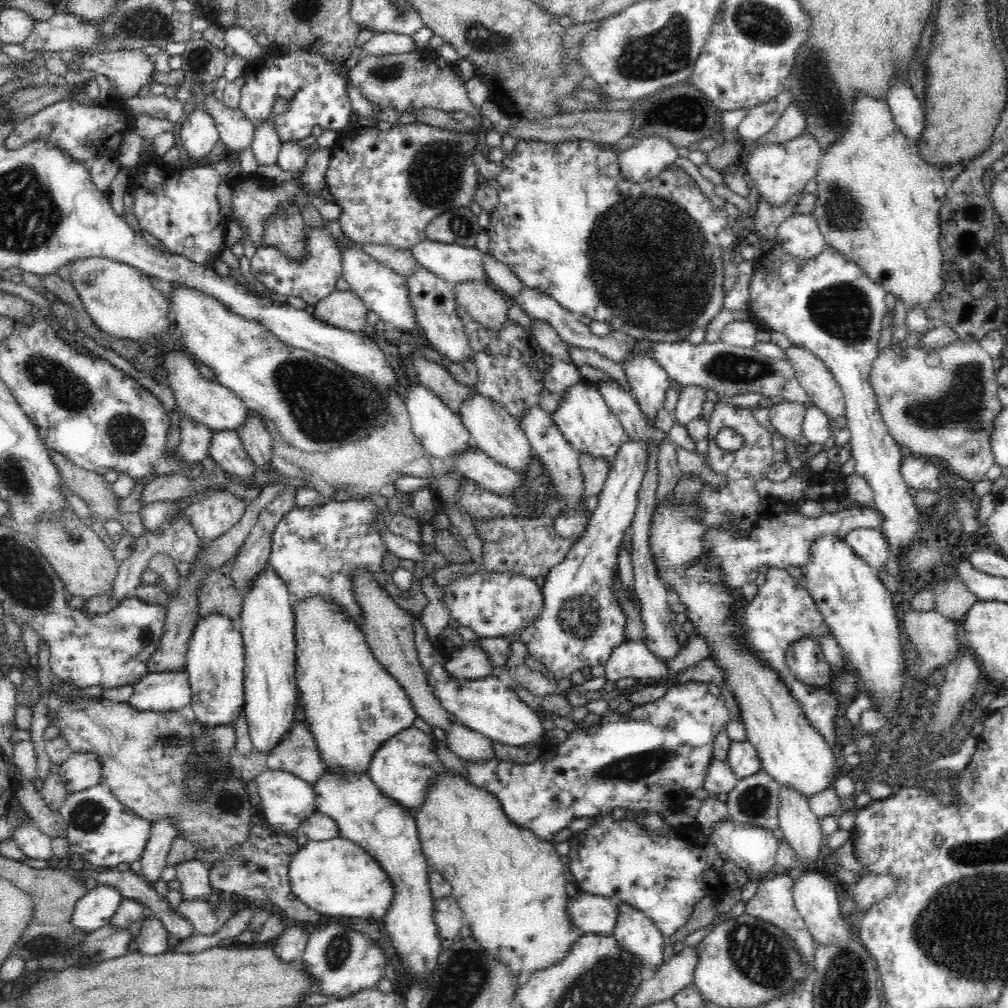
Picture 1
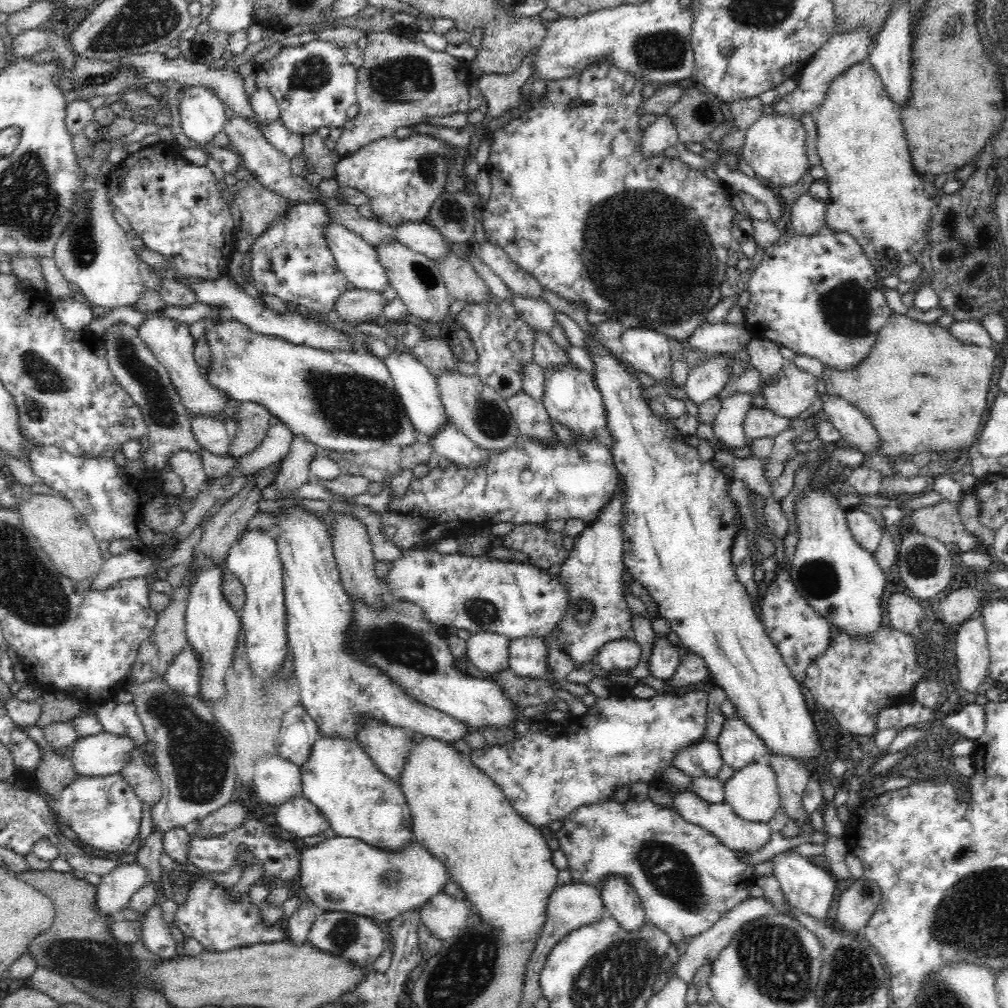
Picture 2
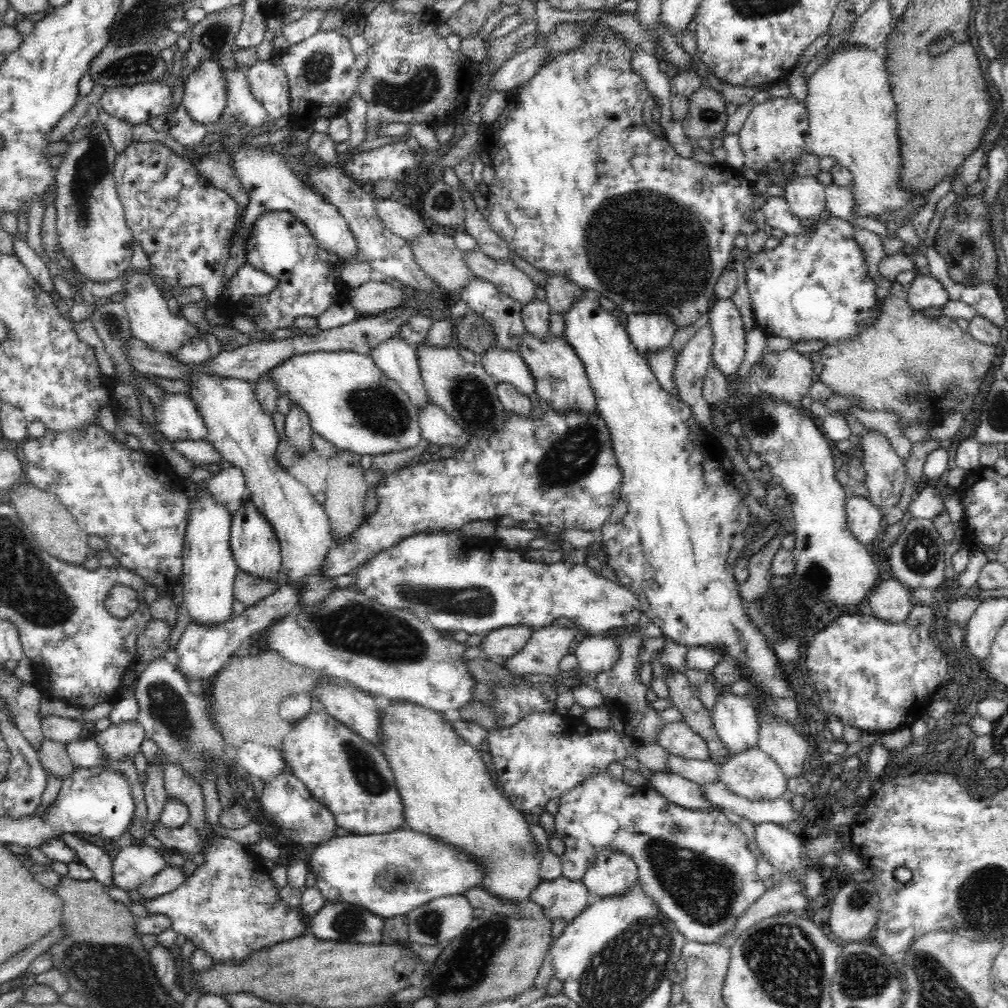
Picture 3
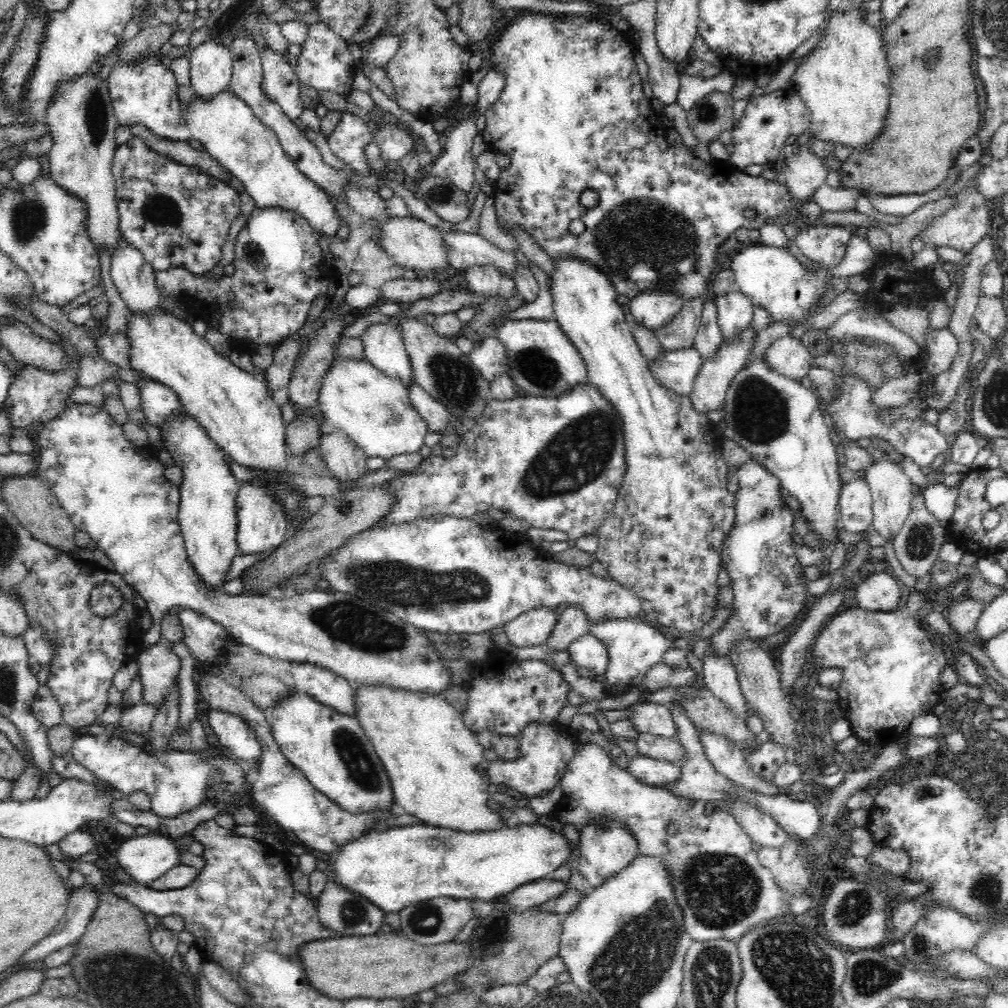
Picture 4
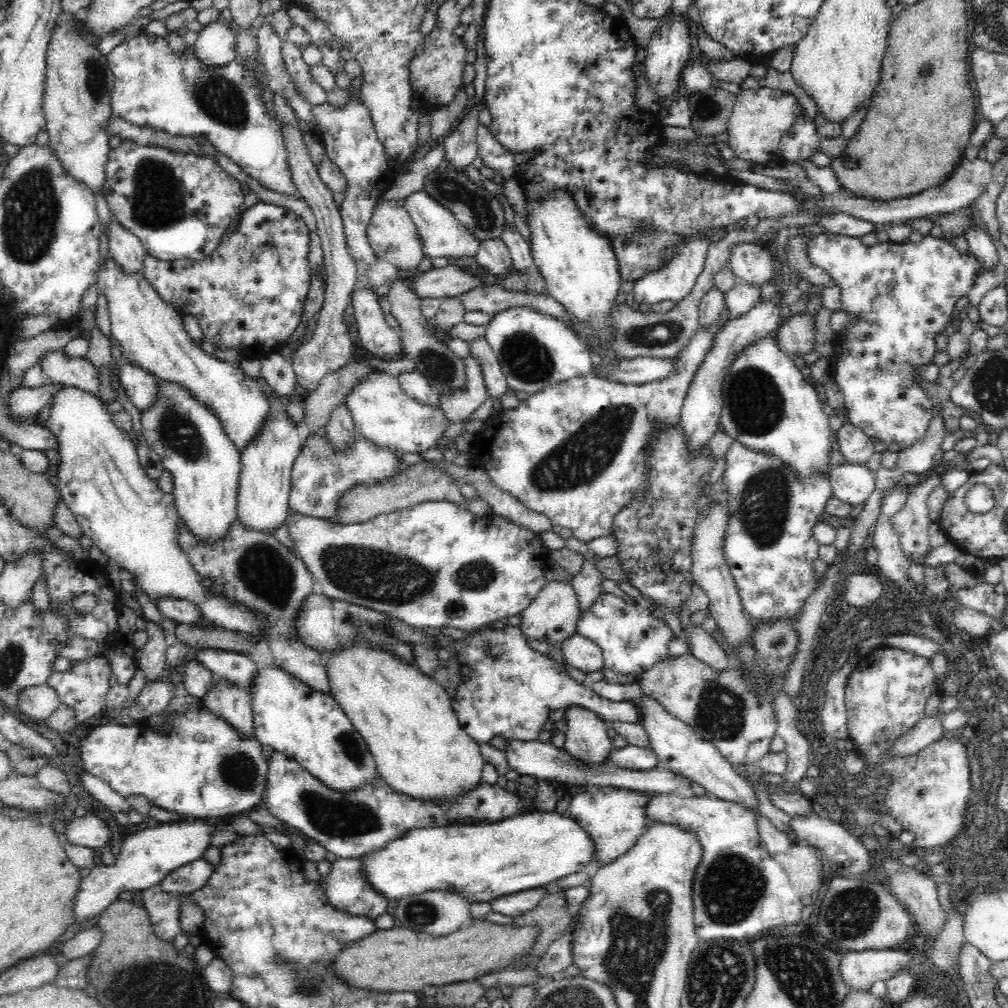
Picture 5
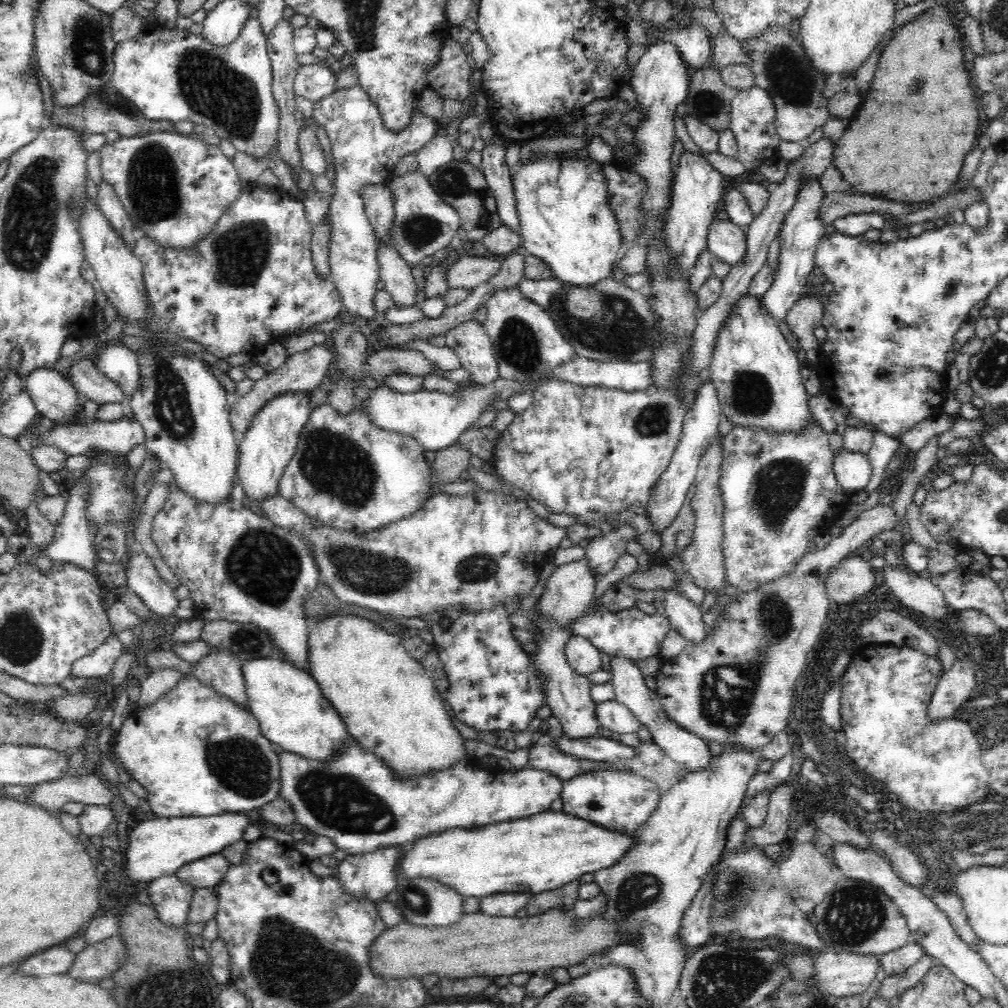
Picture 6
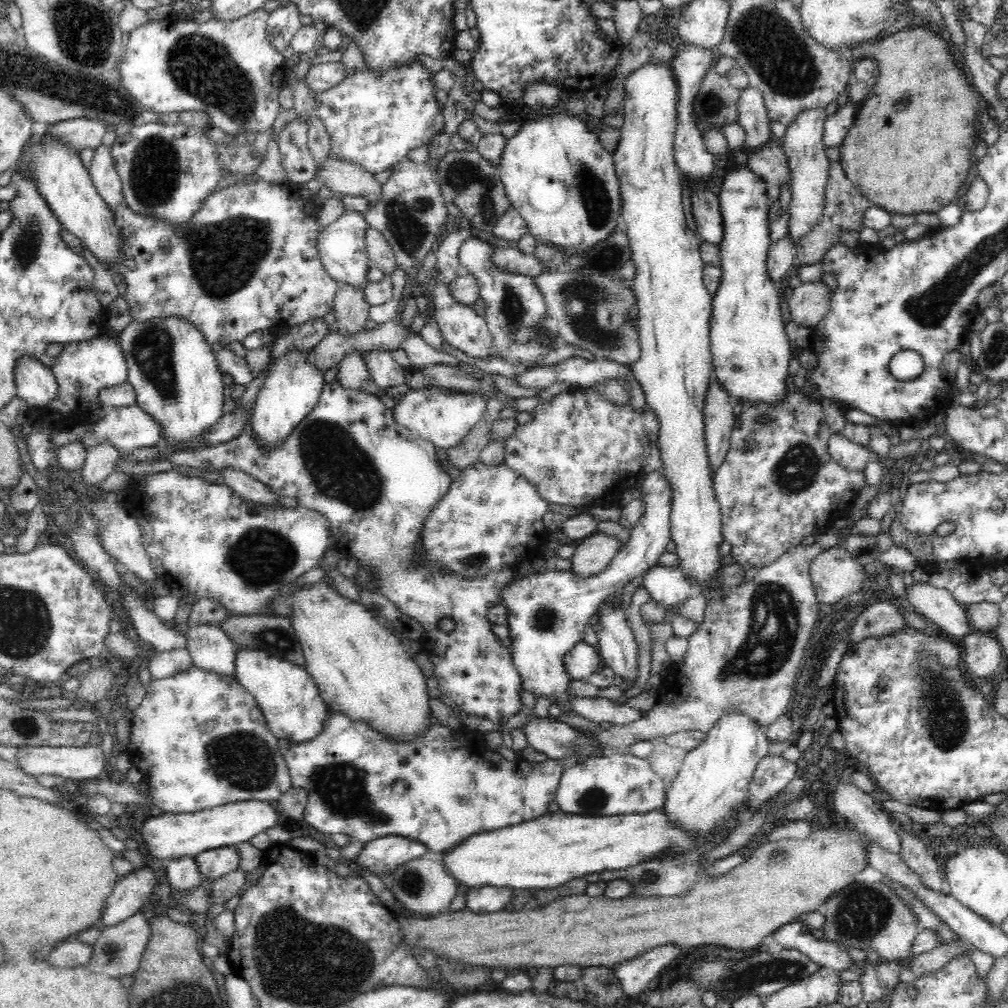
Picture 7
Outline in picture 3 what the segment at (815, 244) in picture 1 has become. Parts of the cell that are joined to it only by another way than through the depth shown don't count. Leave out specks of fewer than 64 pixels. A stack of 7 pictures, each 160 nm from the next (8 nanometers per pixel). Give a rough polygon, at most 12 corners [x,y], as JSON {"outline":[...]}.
{"outline":[[794,177],[784,197],[798,220],[820,220],[827,208],[816,177]]}

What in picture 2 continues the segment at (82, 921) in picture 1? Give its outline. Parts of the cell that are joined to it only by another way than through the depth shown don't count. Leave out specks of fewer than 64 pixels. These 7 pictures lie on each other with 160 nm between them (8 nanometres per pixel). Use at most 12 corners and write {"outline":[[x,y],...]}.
{"outline":[[141,864],[106,873],[95,895],[98,915],[114,916],[146,882]]}

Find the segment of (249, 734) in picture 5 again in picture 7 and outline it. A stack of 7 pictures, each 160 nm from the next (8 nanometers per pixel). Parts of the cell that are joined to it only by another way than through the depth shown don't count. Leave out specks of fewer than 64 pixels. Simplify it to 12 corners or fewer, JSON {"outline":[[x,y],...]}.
{"outline":[[218,625],[183,629],[191,664],[235,678],[236,645]]}

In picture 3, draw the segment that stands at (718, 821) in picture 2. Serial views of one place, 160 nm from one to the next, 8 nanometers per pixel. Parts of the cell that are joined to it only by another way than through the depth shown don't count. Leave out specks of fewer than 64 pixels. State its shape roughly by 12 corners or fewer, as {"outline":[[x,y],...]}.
{"outline":[[672,772],[650,786],[690,811],[722,812],[700,785]]}

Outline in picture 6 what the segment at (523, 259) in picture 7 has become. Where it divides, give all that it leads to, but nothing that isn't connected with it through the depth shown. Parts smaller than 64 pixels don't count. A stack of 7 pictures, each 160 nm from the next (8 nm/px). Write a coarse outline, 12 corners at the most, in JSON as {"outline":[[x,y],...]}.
{"outline":[[460,251],[446,268],[446,290],[488,282],[502,258]]}

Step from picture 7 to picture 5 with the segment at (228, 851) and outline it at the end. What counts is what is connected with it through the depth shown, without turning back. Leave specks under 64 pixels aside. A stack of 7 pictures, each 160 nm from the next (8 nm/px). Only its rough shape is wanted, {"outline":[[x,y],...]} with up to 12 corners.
{"outline":[[206,860],[170,872],[159,885],[186,895],[202,889],[212,875]]}

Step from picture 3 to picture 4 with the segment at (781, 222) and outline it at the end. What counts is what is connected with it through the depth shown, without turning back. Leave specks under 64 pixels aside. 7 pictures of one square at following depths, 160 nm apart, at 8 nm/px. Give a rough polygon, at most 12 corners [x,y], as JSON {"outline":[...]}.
{"outline":[[843,226],[799,228],[808,260],[835,267],[850,237]]}

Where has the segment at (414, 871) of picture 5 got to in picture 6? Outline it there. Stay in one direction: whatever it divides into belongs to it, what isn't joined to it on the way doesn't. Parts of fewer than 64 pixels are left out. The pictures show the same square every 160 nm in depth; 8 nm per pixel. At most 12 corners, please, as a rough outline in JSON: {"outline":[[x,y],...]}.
{"outline":[[548,810],[450,829],[396,878],[464,899],[534,896],[613,866],[637,838]]}

